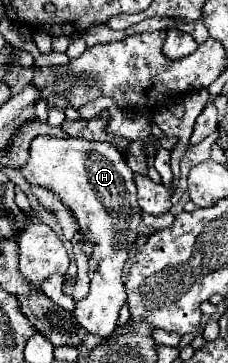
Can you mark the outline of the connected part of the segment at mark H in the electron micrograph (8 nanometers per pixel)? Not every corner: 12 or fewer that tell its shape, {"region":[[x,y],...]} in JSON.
{"region":[[37,136],[21,170],[73,210],[91,288],[73,314],[111,334],[145,230],[109,142]]}

